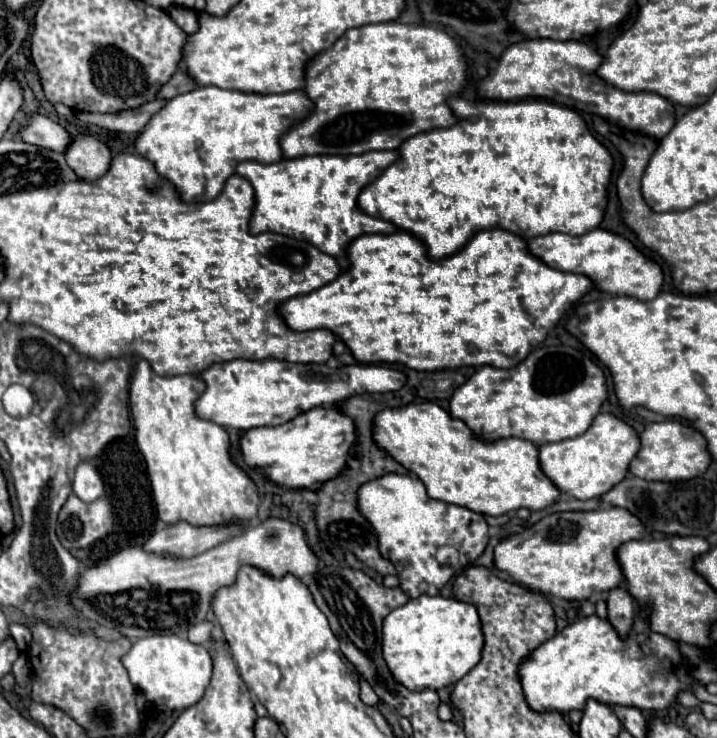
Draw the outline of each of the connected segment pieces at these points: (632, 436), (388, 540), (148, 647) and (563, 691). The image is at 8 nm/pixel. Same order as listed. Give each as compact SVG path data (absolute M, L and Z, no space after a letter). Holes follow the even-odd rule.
M599 413L583 435L557 443L545 443L543 451L539 447L539 465L561 493L585 501L601 497L625 477L633 451L637 451L637 433L615 415Z
M387 473L363 483L357 489L357 509L377 533L379 553L393 563L399 587L411 599L417 595L437 595L459 569L473 565L489 543L487 521L481 513L429 499L425 485L411 475ZM443 545L451 545L459 551L457 567L437 563L435 553Z
M151 635L133 641L131 649L121 657L131 683L153 705L165 705L181 711L201 699L211 681L211 655L203 645L195 645L177 635Z
M641 611L633 625L633 635L621 643L617 631L597 615L567 625L561 633L533 649L519 665L519 681L525 703L537 713L581 711L587 699L605 705L637 707L641 711L665 709L675 703L675 695L691 685L689 673L679 655L677 643L645 627Z

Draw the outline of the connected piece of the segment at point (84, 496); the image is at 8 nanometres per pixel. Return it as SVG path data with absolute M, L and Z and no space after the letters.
M83 461L77 471L75 471L75 481L73 481L73 493L83 501L83 503L93 503L97 501L105 492L105 483L99 477L99 471L91 463Z

